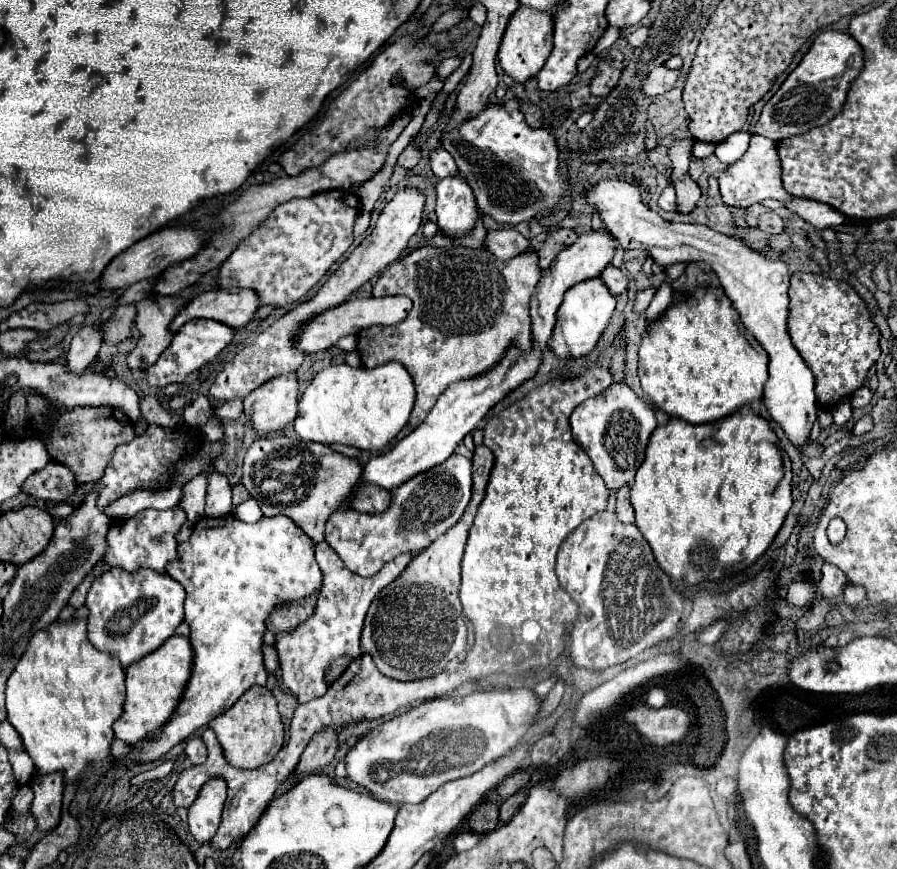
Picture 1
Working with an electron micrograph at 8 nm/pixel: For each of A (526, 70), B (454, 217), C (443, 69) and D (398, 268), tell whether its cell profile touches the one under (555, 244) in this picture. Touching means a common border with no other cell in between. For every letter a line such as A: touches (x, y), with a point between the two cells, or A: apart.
A: apart
B: apart
C: apart
D: touches (538, 261)

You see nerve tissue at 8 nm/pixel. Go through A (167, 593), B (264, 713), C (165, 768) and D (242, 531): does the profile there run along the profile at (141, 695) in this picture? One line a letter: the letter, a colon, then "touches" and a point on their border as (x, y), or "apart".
A: touches (149, 653)
B: apart
C: apart
D: touches (181, 697)

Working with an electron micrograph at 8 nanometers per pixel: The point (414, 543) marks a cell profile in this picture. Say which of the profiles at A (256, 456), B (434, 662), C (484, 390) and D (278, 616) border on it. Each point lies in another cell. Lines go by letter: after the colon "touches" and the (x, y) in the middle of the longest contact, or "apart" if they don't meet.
A: touches (325, 525)
B: touches (461, 515)
C: touches (422, 472)
D: apart

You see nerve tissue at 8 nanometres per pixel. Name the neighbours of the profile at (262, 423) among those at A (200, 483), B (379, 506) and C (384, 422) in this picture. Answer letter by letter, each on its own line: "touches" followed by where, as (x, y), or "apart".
A: apart
B: apart
C: touches (297, 409)

